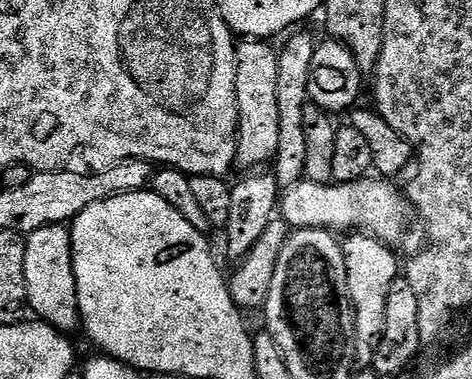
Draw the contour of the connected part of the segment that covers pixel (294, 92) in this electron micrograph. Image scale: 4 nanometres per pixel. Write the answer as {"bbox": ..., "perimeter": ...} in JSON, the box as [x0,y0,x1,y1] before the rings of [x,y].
{"bbox":[271,32,317,191],"perimeter":[[[301,32],[290,33],[284,39],[285,47],[280,47],[277,56],[279,84],[275,84],[275,93],[279,100],[279,148],[277,157],[271,163],[271,173],[276,176],[277,185],[282,191],[302,182],[307,168],[307,139],[303,132],[303,108],[310,105],[311,60],[315,56],[317,42],[309,34],[297,33]]]}

